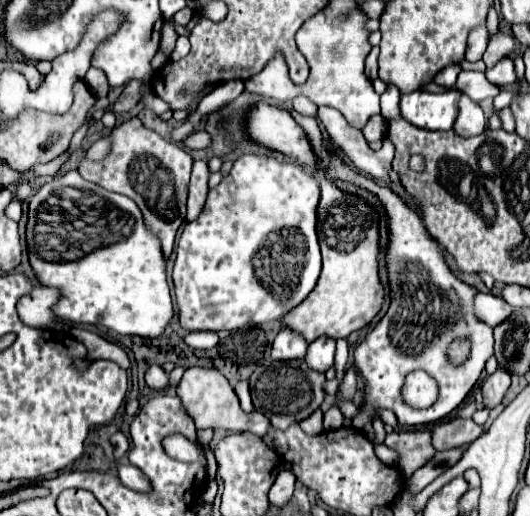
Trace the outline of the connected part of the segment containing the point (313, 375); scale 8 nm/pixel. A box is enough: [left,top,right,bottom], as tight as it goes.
[251,359,325,431]

